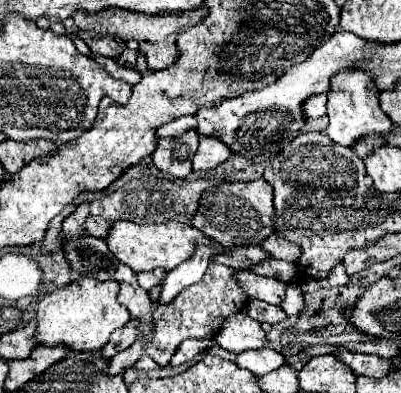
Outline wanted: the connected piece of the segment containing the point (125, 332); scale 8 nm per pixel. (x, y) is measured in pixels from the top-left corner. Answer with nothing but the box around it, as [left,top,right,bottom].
[104,321,136,359]

